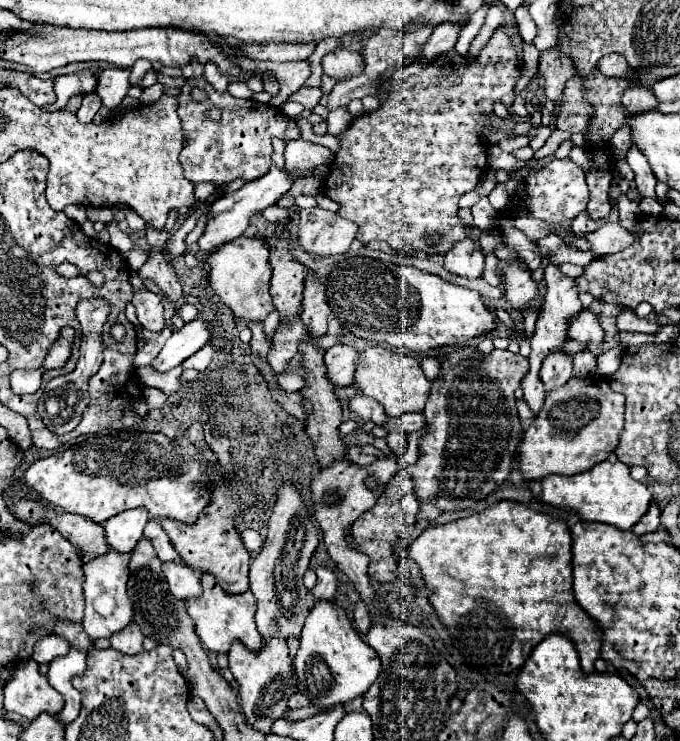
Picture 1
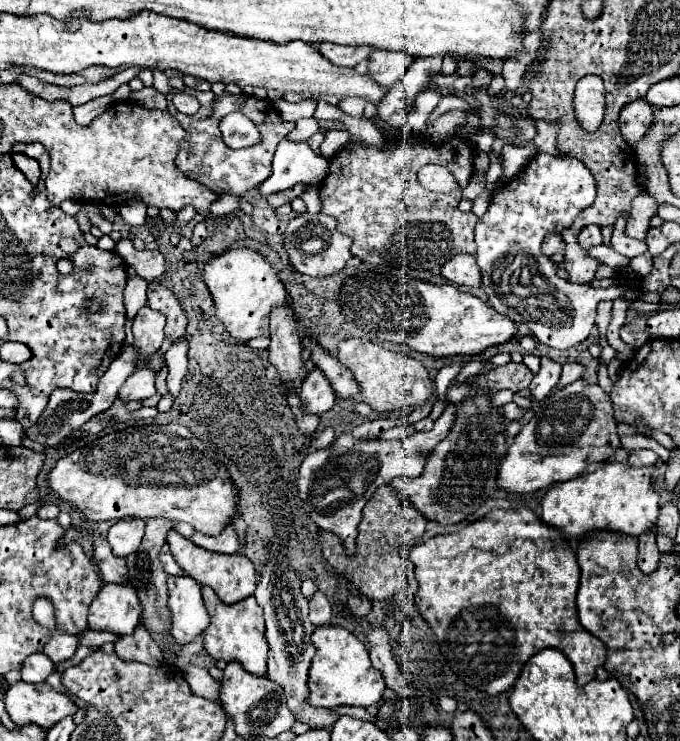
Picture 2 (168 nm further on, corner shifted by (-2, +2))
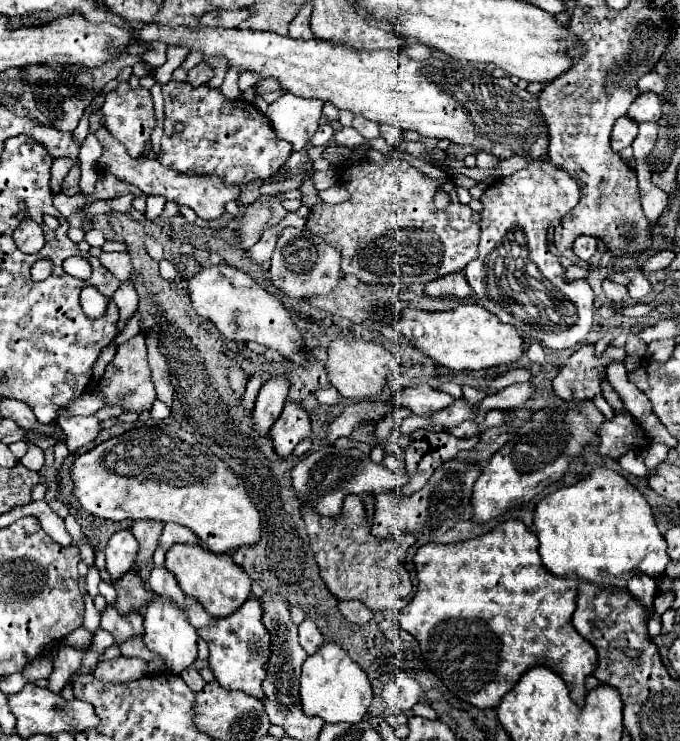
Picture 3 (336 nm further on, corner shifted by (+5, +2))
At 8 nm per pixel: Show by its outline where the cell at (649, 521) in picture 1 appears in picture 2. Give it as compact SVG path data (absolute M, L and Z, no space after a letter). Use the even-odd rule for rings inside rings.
M647 532L639 536L639 566L643 574L651 574L659 566L659 550L655 544L655 534Z

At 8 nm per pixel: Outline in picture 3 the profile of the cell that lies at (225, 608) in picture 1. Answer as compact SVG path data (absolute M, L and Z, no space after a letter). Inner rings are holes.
M248 598L234 614L226 618L214 618L210 616L200 602L190 602L188 620L194 622L198 636L206 640L210 648L210 668L216 676L216 680L228 688L228 690L242 690L250 696L264 698L262 692L262 680L266 678L266 664L268 664L268 652L270 652L270 636L266 628L262 626L262 608L256 598Z

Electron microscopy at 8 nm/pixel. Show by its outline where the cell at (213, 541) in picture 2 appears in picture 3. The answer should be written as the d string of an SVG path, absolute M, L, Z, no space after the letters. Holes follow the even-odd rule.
M166 524L164 532L162 532L162 538L160 538L160 546L164 546L168 550L172 544L190 544L190 546L194 546L194 544L200 544L200 538L184 526Z

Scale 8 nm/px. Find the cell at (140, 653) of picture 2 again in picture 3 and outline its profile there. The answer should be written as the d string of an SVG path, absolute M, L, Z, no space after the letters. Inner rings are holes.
M118 656L112 660L102 660L98 662L94 674L96 678L102 678L104 682L130 682L138 680L146 674L148 662L142 658L128 658L128 656Z

